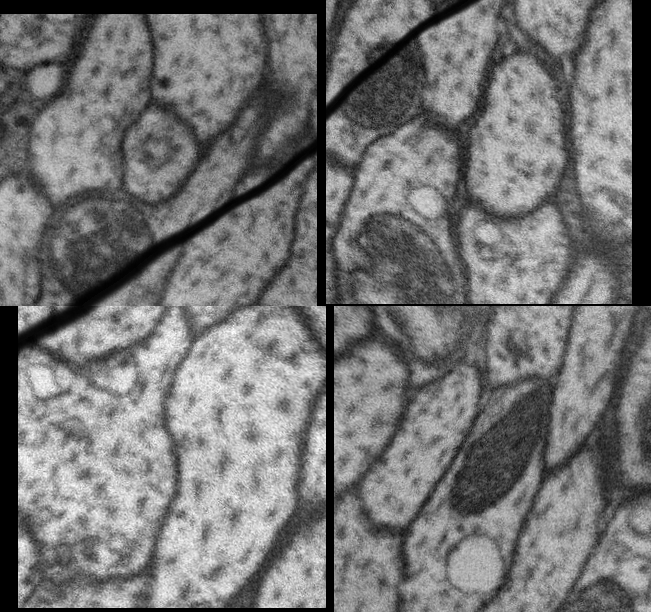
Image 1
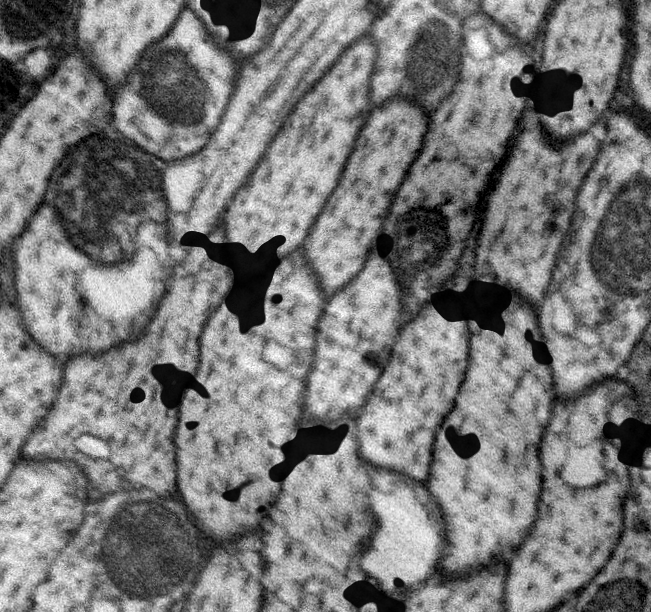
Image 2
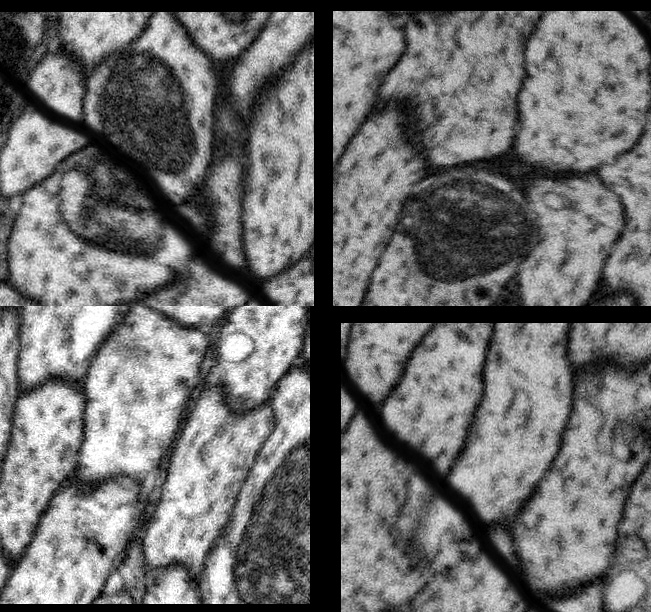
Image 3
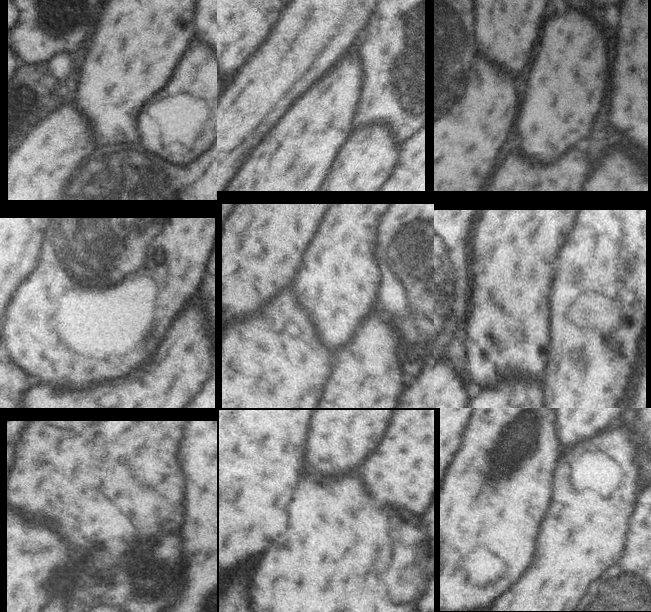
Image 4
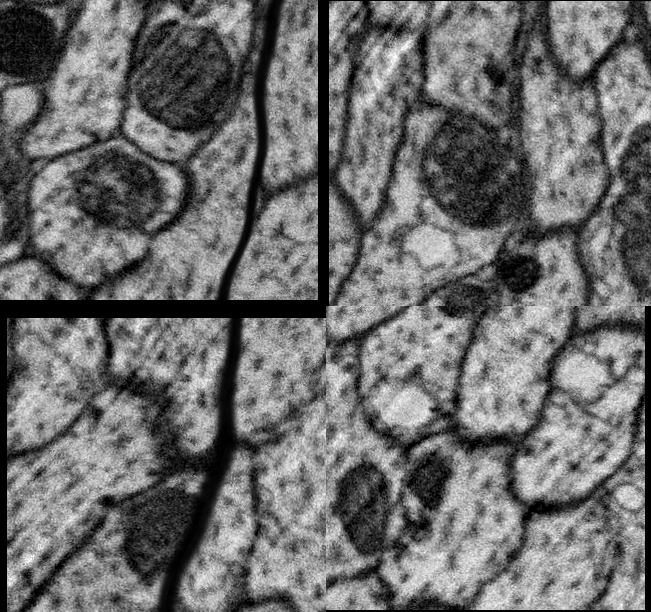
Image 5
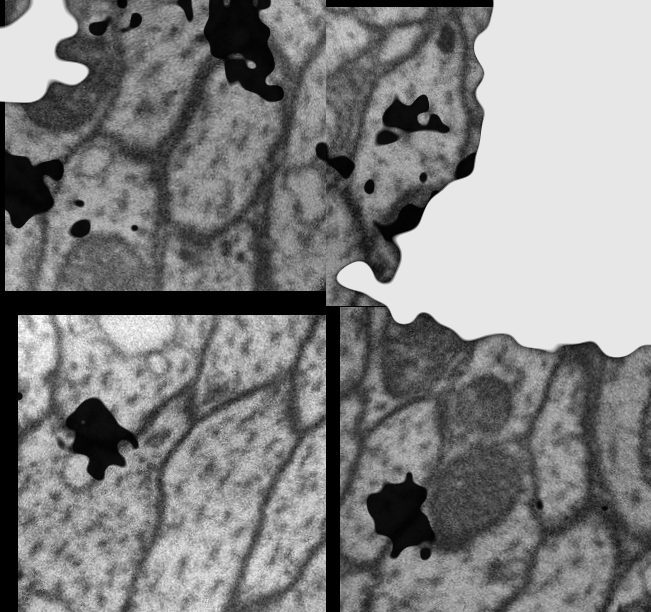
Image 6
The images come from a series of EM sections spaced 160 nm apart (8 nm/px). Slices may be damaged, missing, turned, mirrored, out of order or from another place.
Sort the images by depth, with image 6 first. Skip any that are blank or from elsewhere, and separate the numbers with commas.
6, 1, 4, 2, 3, 5

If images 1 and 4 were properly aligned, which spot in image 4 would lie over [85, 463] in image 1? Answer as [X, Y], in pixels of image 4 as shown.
[86, 502]

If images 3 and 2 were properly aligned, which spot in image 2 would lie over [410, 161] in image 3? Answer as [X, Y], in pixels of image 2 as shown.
[97, 464]

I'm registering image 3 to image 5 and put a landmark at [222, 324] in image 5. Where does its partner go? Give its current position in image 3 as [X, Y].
[520, 29]

